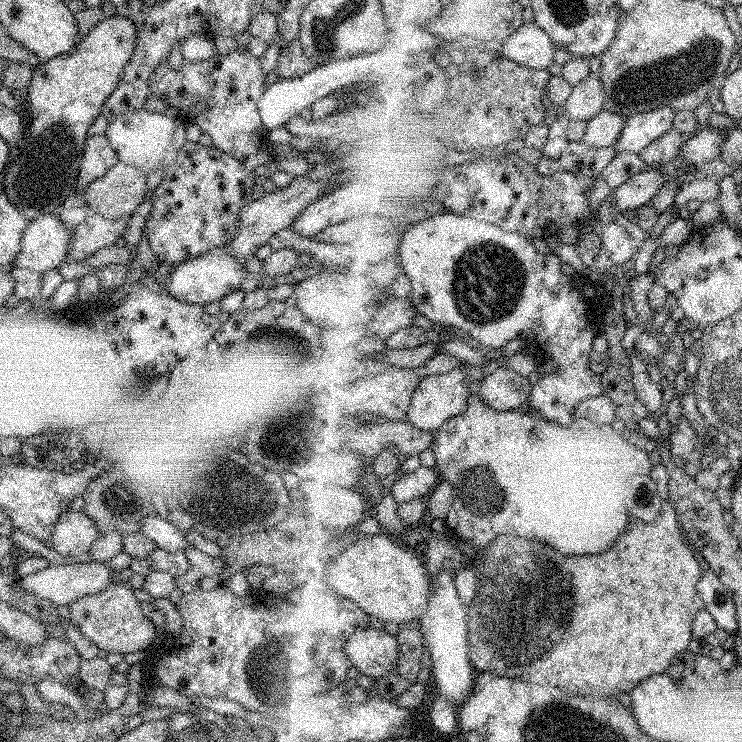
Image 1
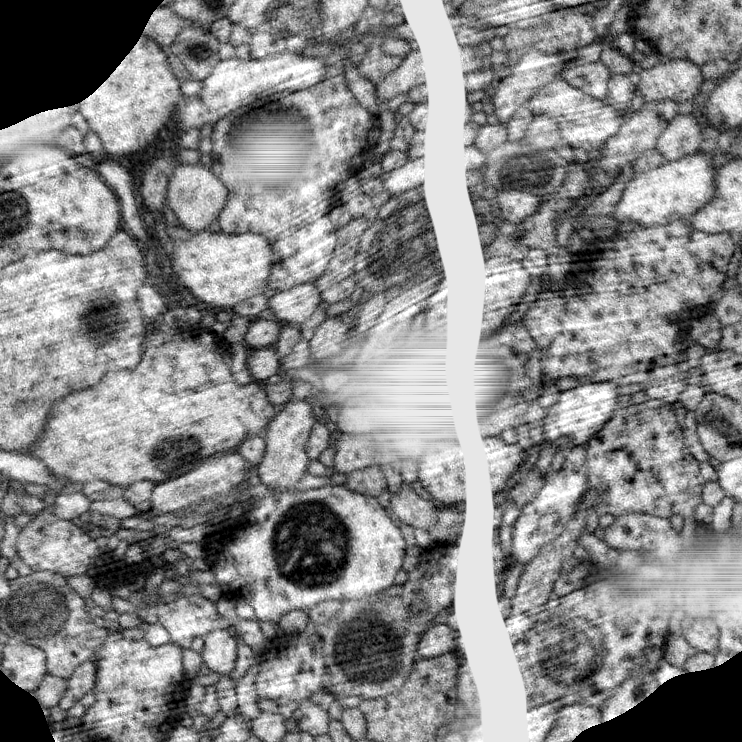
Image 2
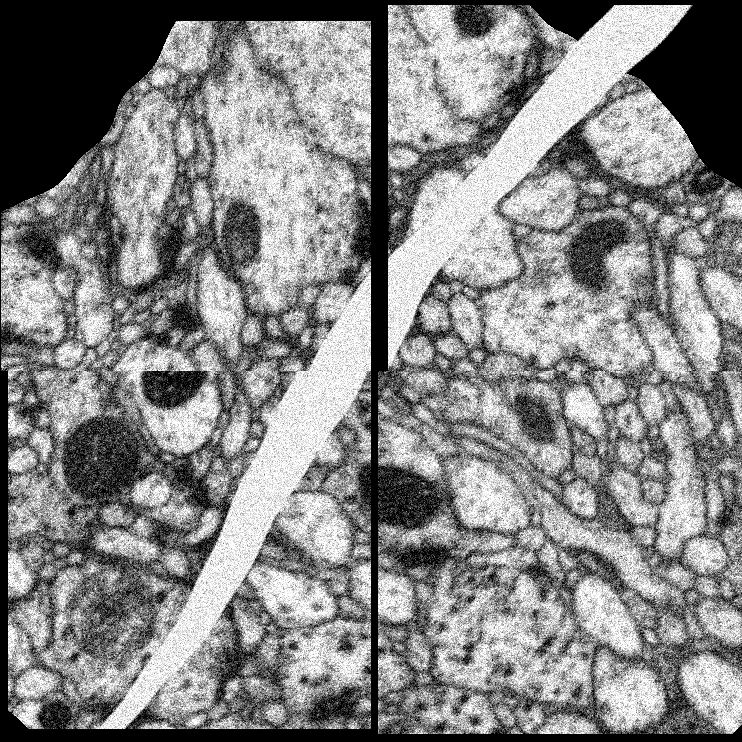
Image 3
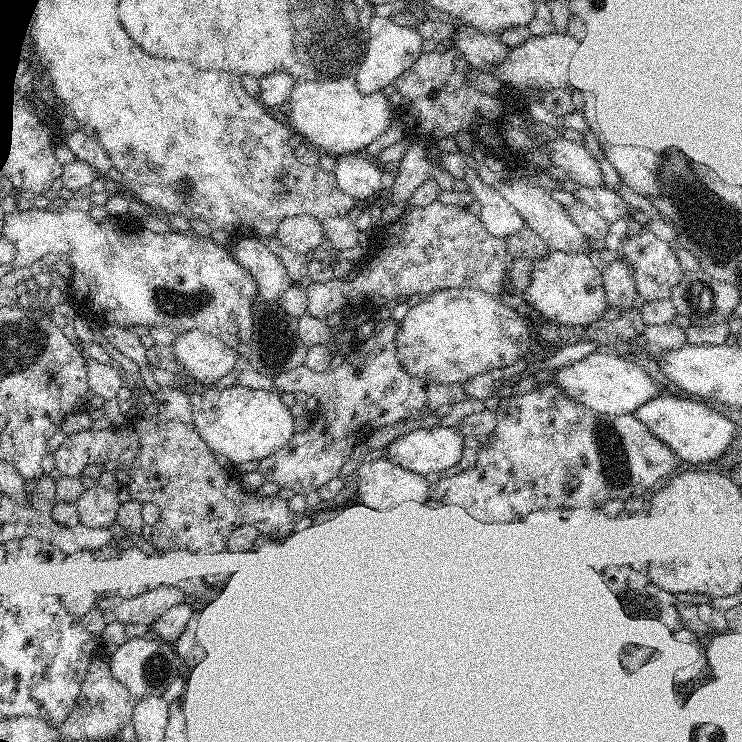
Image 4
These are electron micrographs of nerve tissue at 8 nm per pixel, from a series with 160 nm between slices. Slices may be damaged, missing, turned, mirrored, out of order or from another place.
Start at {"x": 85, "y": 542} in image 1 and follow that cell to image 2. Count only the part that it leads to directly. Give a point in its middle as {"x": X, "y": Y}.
{"x": 541, "y": 134}

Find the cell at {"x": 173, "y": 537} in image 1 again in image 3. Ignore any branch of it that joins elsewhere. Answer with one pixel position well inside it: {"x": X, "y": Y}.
{"x": 579, "y": 404}

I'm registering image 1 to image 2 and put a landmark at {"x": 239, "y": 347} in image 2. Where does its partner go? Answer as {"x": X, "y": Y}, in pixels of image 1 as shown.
{"x": 433, "y": 510}

